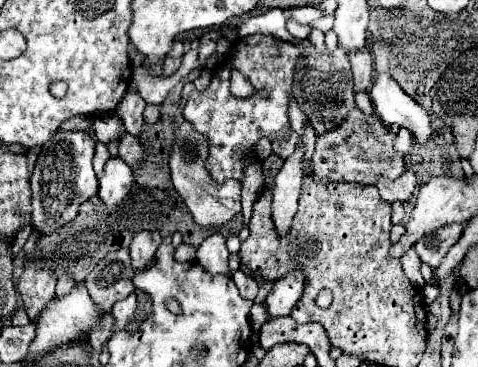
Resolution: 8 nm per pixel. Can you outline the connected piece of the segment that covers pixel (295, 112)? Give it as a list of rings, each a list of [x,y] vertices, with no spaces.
[[[295,98],[289,100],[289,108],[287,108],[287,114],[289,114],[289,122],[291,122],[291,128],[301,136],[301,124],[305,124],[305,116],[297,104]]]

